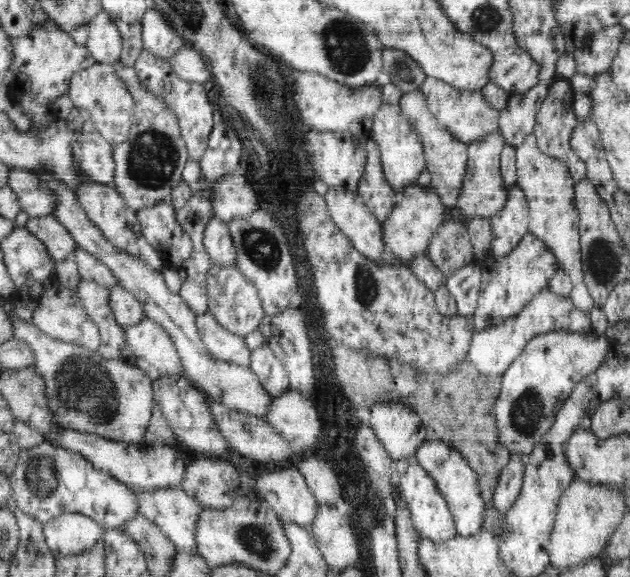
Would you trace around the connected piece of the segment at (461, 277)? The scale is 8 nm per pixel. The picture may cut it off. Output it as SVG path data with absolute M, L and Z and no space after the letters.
M471 263L446 276L446 288L455 298L458 315L472 316L482 289L481 266Z

